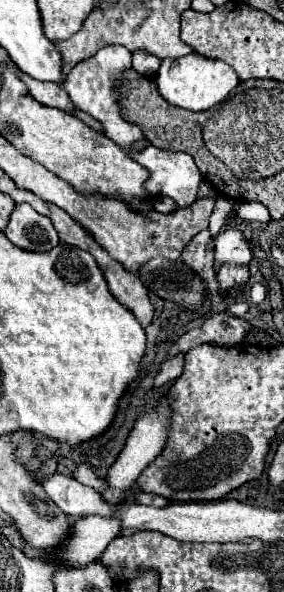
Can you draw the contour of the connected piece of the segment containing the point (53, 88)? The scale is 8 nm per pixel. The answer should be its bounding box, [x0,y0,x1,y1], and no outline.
[16,68,76,114]

